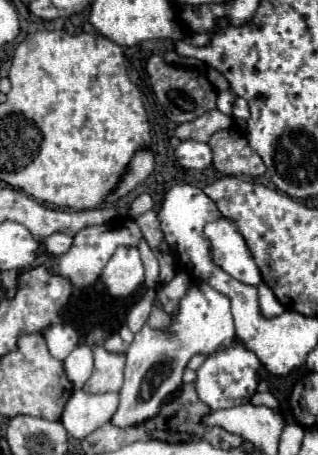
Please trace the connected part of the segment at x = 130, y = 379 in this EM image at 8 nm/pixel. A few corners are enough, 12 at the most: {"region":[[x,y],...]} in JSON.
{"region":[[193,281],[169,331],[125,357],[115,427],[153,419],[195,353],[235,339],[229,299]]}

